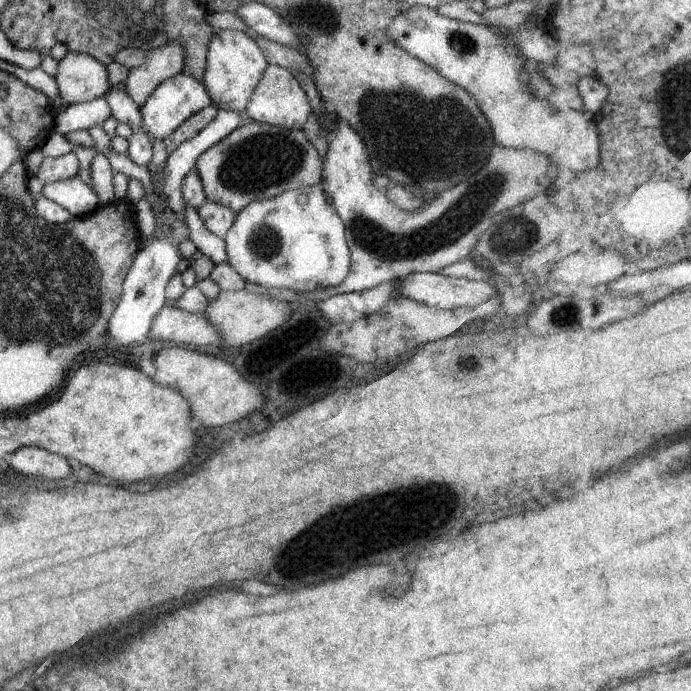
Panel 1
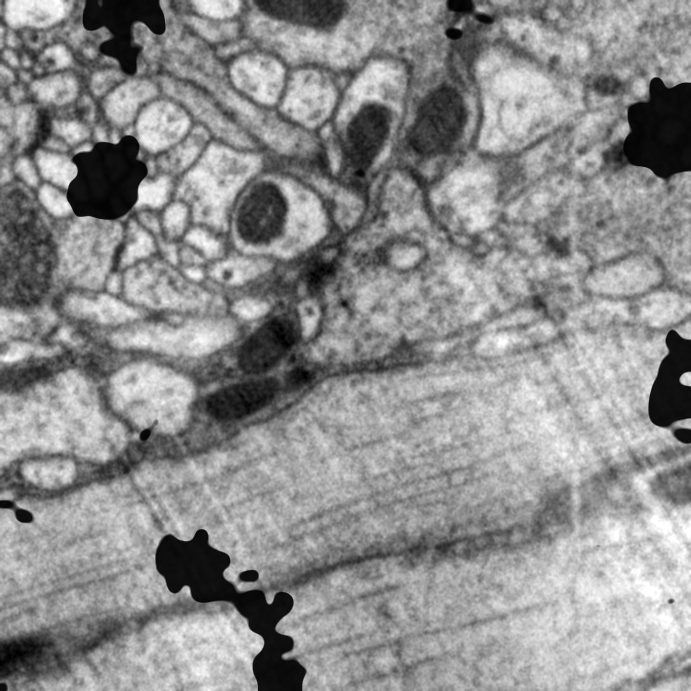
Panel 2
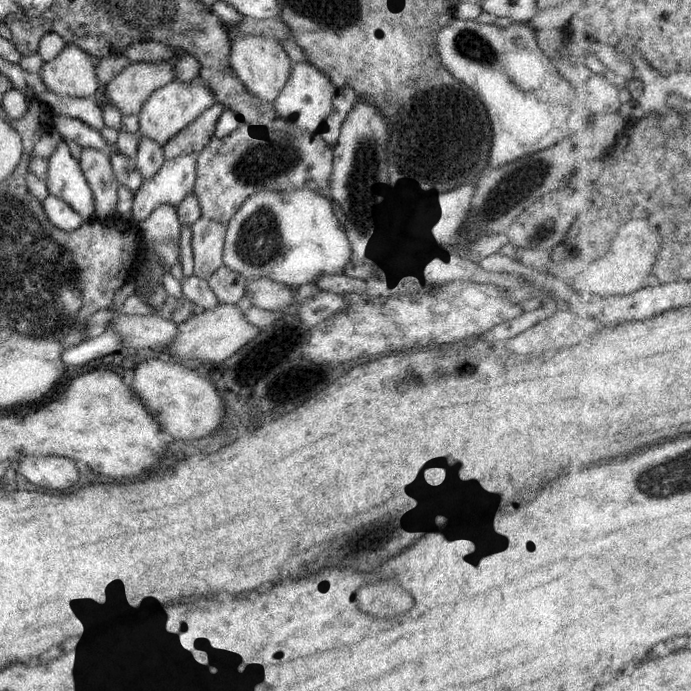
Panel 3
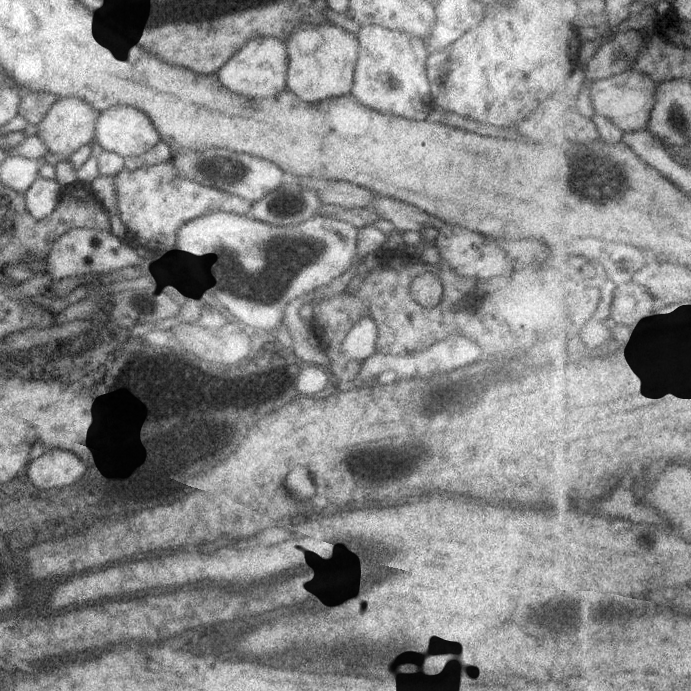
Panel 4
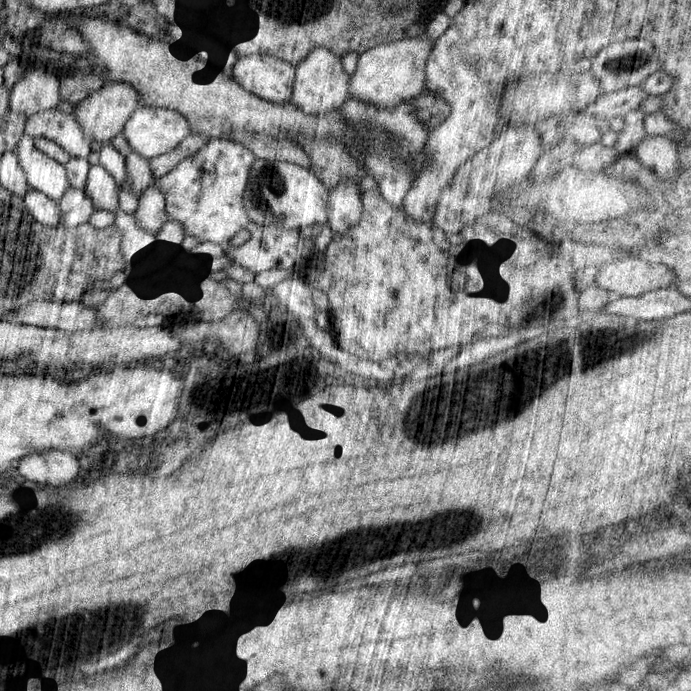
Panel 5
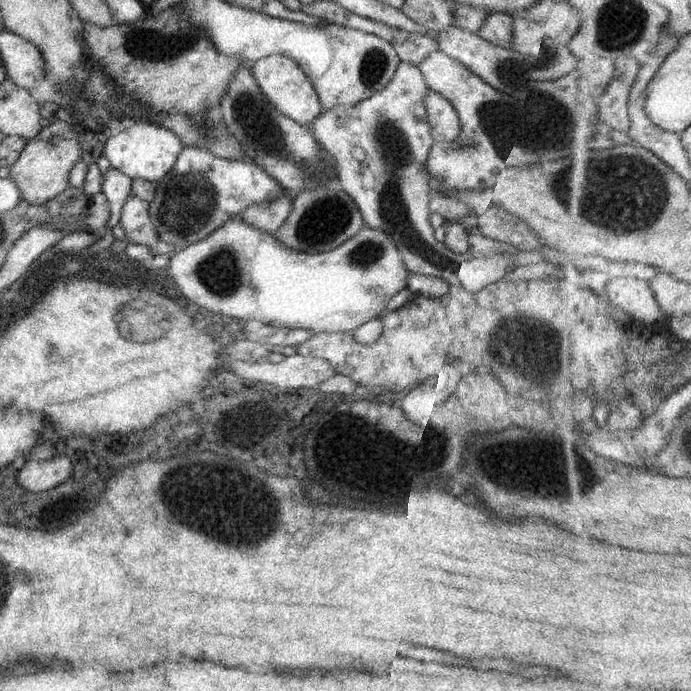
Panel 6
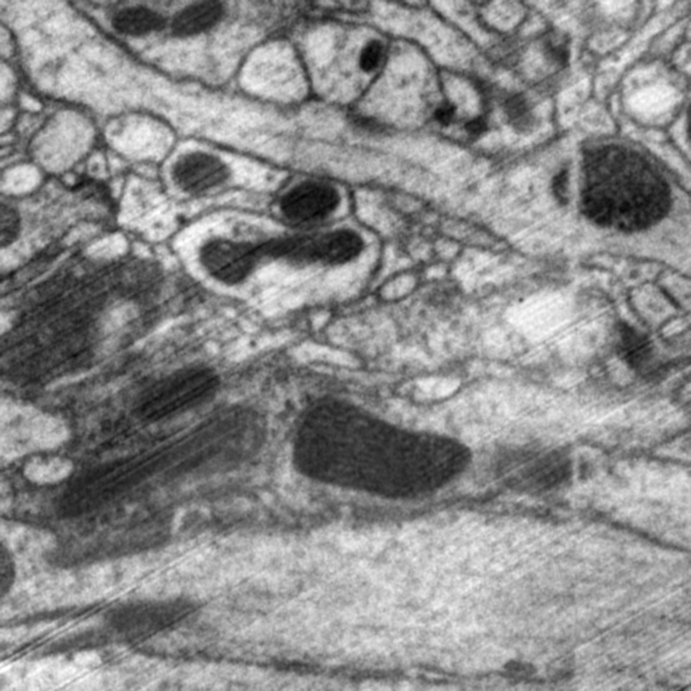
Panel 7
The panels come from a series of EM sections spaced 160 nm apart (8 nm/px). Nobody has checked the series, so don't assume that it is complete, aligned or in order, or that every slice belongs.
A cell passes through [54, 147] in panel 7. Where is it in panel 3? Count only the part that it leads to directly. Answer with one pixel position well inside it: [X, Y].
[128, 91]

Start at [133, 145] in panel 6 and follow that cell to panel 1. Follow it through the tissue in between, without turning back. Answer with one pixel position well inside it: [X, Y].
[172, 101]

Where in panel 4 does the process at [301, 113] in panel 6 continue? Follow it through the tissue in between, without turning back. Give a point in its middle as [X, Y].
[258, 70]

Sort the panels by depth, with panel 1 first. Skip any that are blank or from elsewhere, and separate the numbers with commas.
1, 3, 2, 5, 4, 7, 6

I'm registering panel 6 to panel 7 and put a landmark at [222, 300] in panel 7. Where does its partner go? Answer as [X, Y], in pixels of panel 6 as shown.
[223, 322]

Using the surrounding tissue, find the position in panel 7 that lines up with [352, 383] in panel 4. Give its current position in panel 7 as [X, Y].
[364, 387]

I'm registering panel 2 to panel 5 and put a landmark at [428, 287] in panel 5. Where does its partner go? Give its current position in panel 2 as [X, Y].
[428, 279]

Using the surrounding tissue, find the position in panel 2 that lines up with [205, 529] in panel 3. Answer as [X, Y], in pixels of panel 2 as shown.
[203, 523]

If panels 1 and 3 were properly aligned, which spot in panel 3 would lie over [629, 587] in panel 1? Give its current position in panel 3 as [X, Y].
[609, 582]

